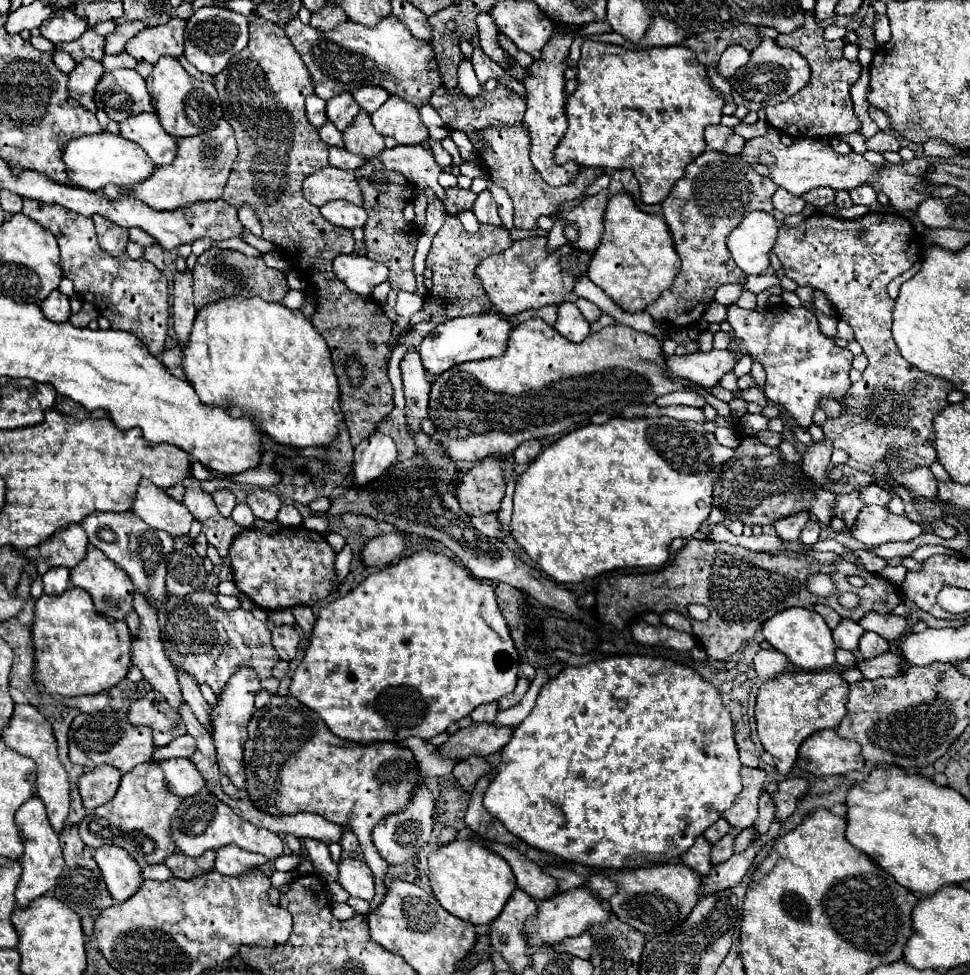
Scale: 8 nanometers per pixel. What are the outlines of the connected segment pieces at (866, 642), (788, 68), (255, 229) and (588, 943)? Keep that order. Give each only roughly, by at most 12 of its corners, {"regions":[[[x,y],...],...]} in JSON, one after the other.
{"regions":[[[876,633],[860,637],[864,659],[878,657],[888,651],[888,641]],[[764,39],[730,85],[736,105],[760,111],[810,79],[798,51]],[[248,203],[240,205],[238,217],[250,233],[262,235],[258,213]],[[590,933],[564,939],[556,951],[588,959],[594,947]]]}

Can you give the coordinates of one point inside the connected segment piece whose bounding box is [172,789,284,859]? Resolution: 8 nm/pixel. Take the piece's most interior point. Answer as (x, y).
(203, 822)

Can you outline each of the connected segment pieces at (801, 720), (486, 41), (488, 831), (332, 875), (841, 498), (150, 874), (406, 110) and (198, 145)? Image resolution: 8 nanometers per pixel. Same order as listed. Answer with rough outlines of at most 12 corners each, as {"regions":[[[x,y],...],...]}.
{"regions":[[[782,673],[756,697],[758,739],[788,775],[804,739],[836,729],[848,683]],[[489,14],[476,17],[480,47],[513,78],[526,70],[497,42],[498,29]],[[490,775],[476,781],[466,811],[468,829],[488,841],[518,839],[482,807]],[[304,839],[314,873],[328,883],[336,881],[336,863],[328,847]],[[858,491],[836,495],[834,515],[846,523],[846,533],[856,525],[864,503]],[[164,863],[146,865],[142,869],[144,879],[168,881],[172,871]],[[392,95],[372,115],[402,145],[428,139],[418,107]],[[232,127],[178,139],[172,165],[132,189],[152,209],[222,197]]]}

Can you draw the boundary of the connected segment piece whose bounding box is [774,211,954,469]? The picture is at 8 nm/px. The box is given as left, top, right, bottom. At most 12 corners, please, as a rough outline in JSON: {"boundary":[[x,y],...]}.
{"boundary":[[900,213],[780,225],[786,277],[822,291],[868,367],[822,425],[872,467],[936,461],[950,381],[912,367],[886,285],[922,259]]}

